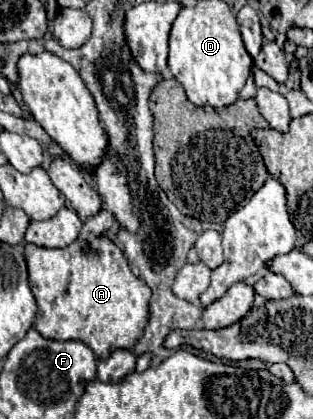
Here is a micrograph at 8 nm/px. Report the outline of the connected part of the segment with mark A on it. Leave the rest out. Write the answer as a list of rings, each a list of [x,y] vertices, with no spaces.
[[[97,237],[93,243],[77,239],[63,249],[45,249],[27,243],[25,261],[29,271],[29,287],[37,301],[35,329],[45,339],[79,339],[87,343],[99,359],[107,359],[115,349],[131,349],[135,345],[147,323],[151,289],[131,273],[123,251],[113,241],[109,241],[107,237]]]

